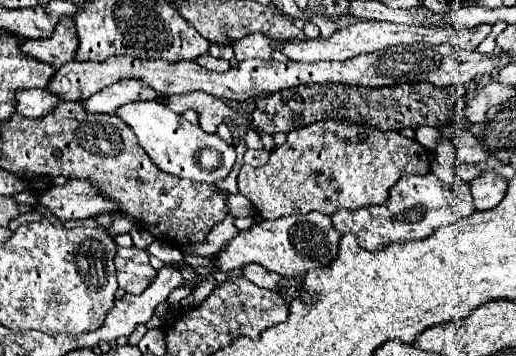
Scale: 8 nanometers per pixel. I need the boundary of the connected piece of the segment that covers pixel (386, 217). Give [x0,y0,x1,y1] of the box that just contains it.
[331,174,459,250]

